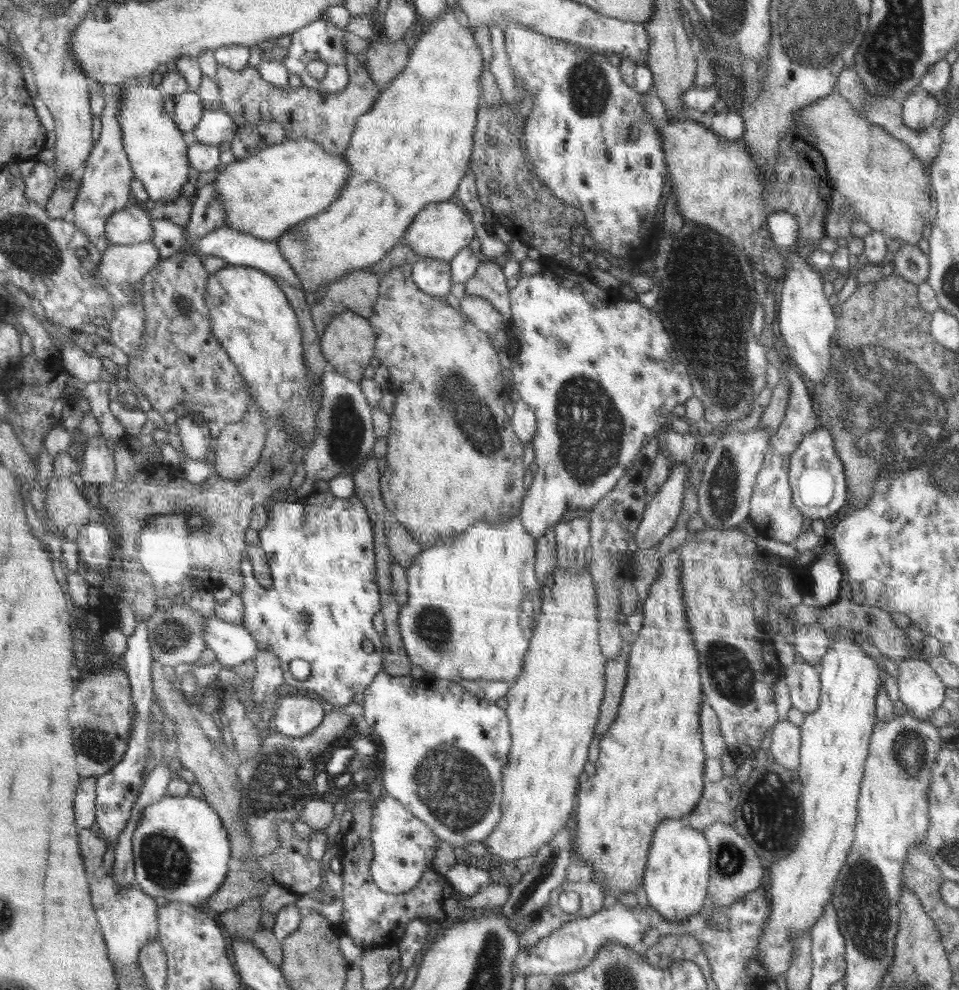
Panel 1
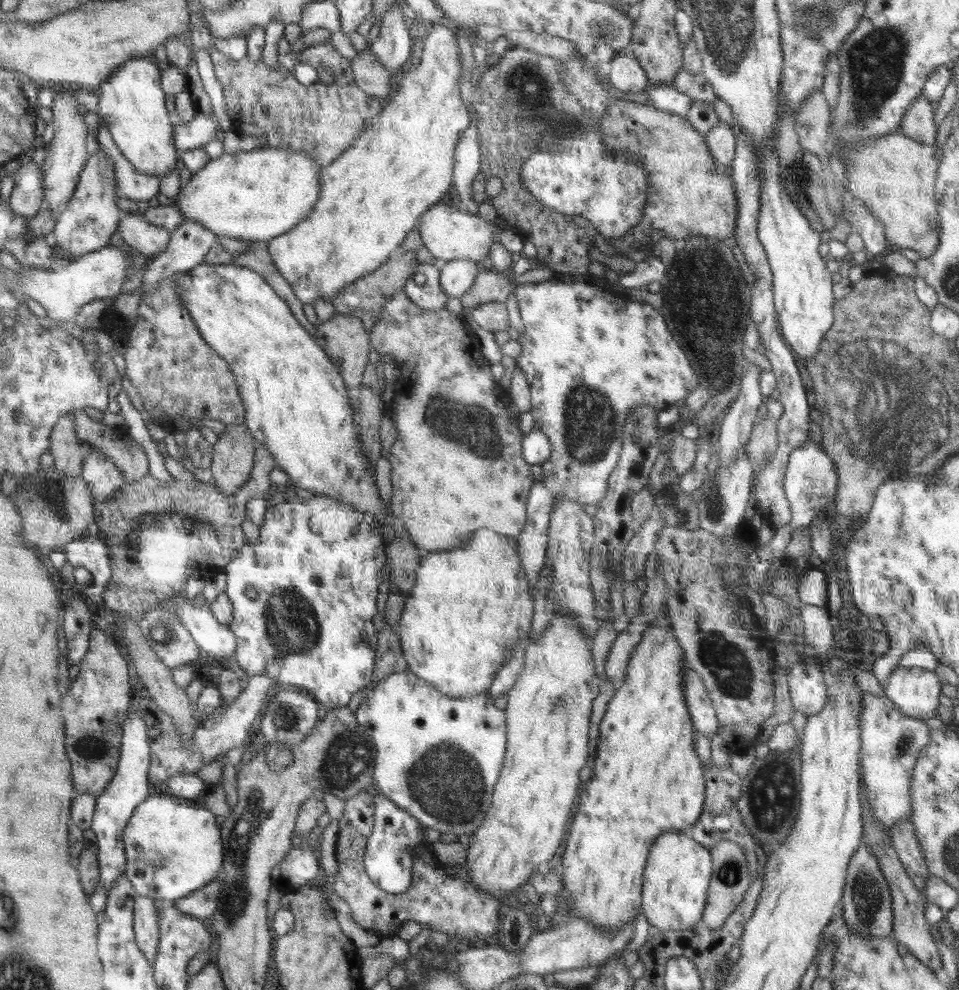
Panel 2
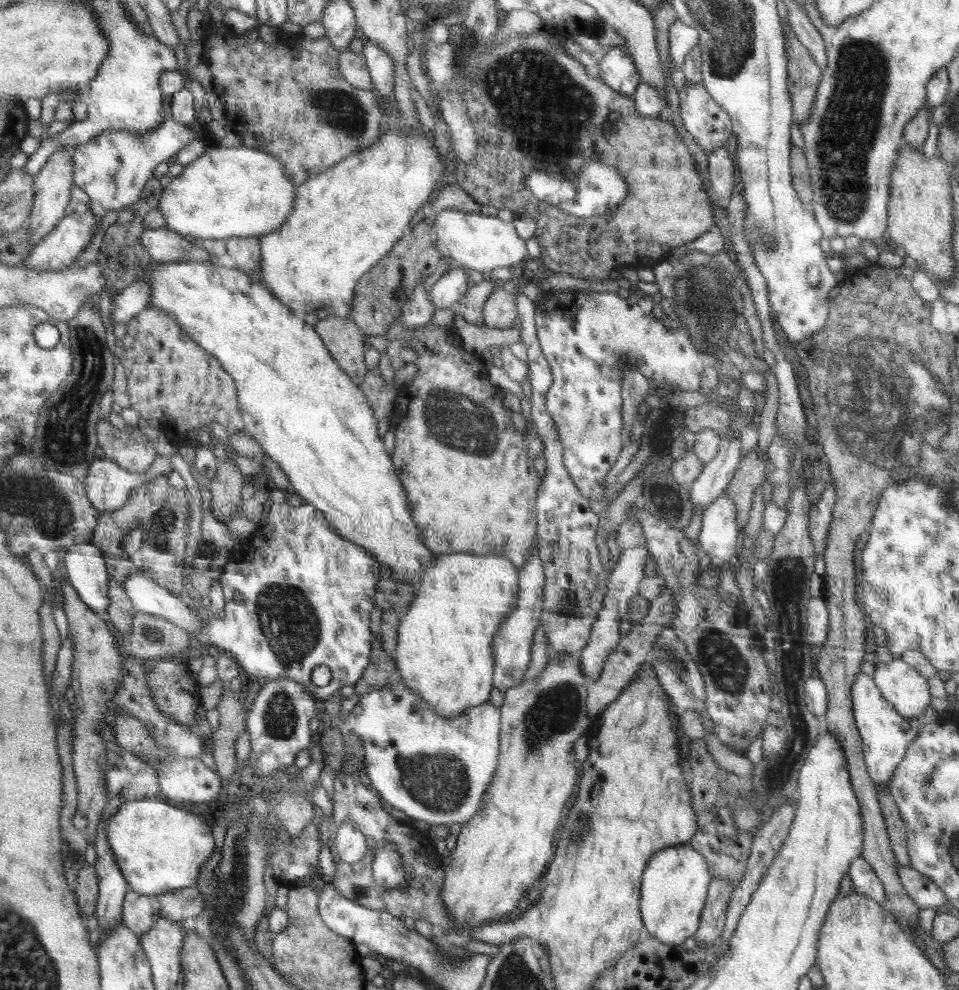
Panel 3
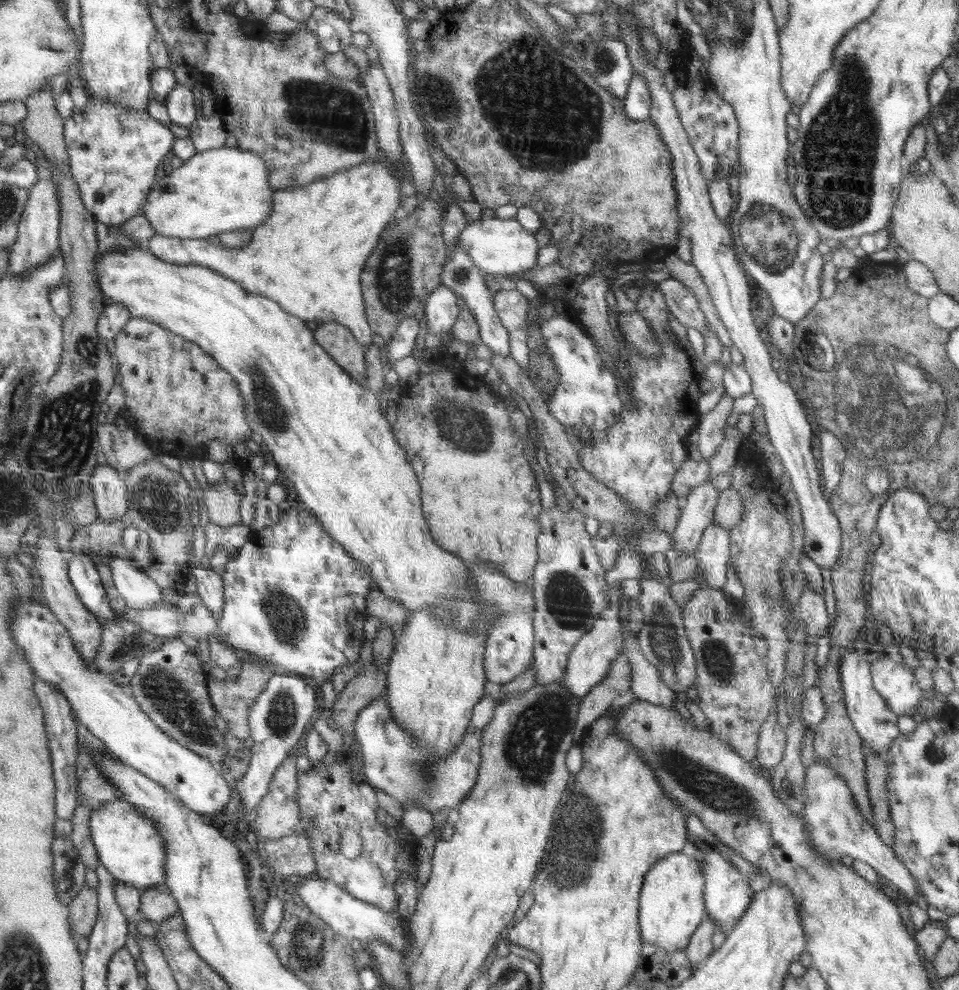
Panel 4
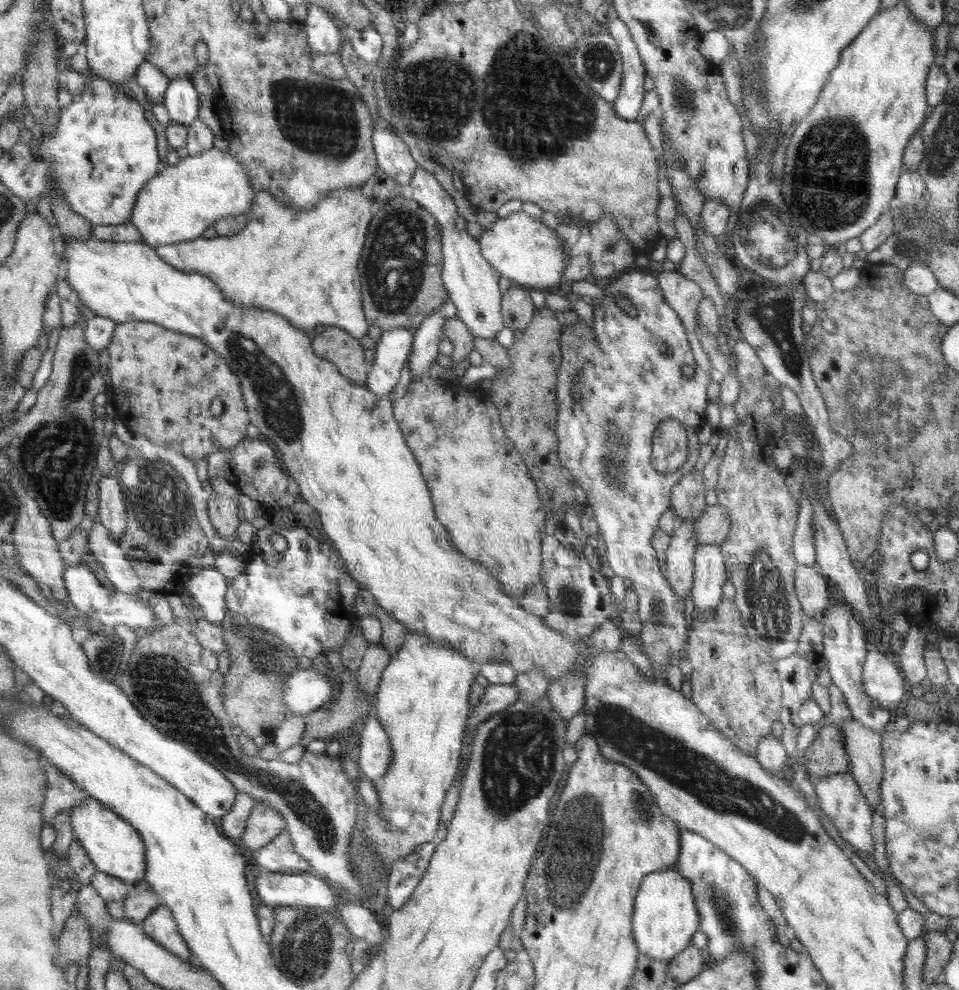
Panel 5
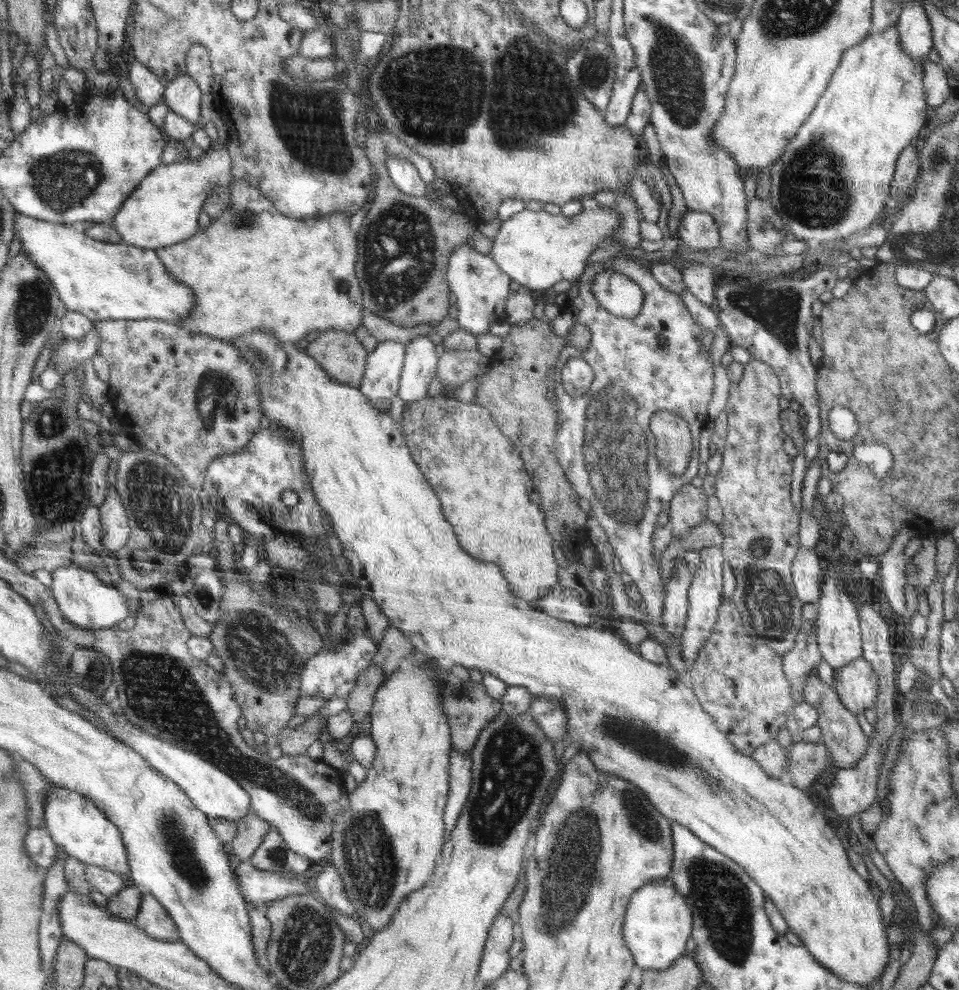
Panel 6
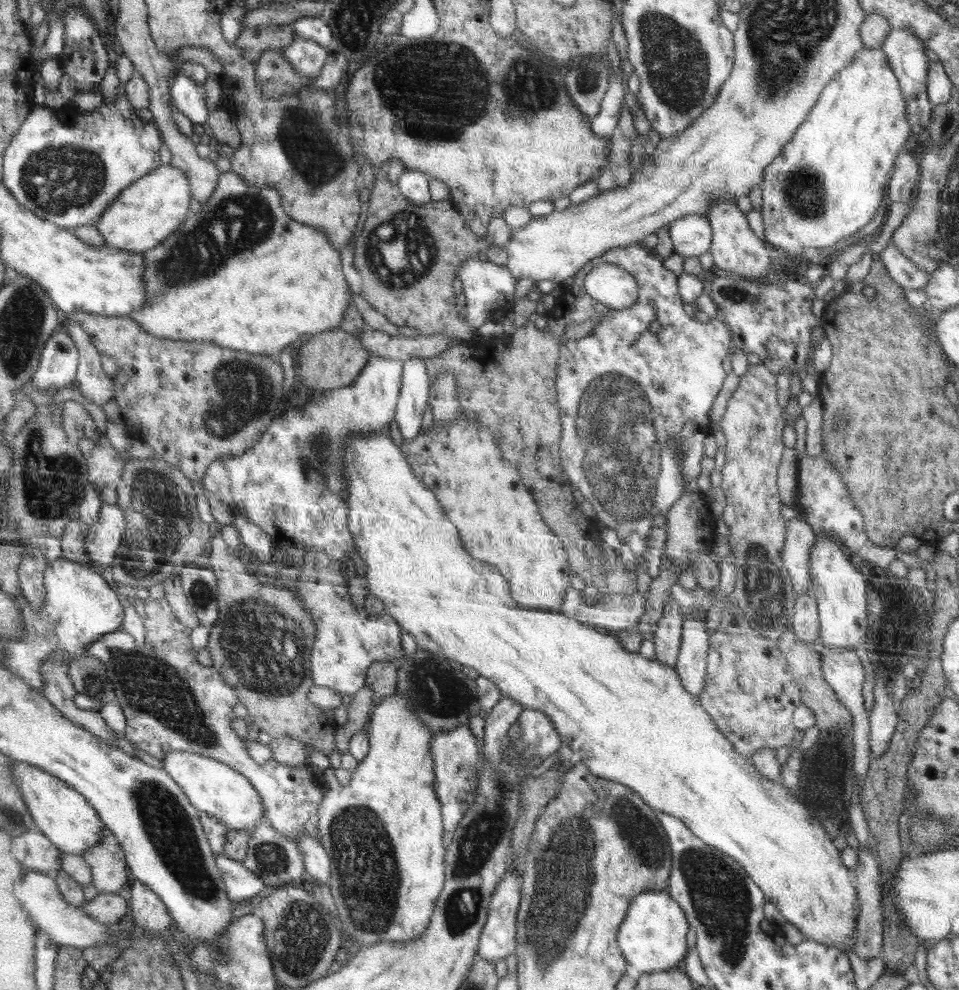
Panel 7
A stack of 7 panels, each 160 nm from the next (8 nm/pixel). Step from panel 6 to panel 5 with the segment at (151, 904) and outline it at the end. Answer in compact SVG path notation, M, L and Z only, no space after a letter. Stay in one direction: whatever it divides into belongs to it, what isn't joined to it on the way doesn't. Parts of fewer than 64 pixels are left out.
M157 906L148 917L140 922L139 926L151 939L172 951L172 954L200 965L180 934L177 922L167 906Z

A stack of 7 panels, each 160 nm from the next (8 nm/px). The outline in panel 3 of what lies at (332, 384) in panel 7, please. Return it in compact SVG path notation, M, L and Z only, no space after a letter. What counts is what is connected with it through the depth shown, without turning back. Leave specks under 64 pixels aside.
M328 316L316 324L316 331L331 351L333 358L355 383L359 384L368 376L370 368L364 364L364 334L350 318Z

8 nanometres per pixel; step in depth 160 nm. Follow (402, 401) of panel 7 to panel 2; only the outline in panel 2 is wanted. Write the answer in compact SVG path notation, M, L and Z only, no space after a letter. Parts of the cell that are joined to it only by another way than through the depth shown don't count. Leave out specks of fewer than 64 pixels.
M464 258L440 265L440 283L448 296L461 297L474 284L477 264Z

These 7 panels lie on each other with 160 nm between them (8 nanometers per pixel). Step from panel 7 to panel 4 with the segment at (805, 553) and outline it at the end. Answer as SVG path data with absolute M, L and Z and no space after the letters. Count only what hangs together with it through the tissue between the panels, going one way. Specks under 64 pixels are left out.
M807 580L800 596L798 616L808 629L807 636L817 639L826 636L831 621L828 619L824 597L816 594L816 591L808 585Z

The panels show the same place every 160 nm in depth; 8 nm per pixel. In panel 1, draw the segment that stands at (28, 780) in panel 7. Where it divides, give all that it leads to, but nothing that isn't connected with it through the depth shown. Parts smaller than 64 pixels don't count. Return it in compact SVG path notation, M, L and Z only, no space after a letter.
M166 794L159 801L146 806L142 816L132 835L135 883L154 898L166 898L172 902L185 902L202 908L229 876L230 844L226 838L228 834L222 828L221 815L216 814L202 797L192 794L175 797Z

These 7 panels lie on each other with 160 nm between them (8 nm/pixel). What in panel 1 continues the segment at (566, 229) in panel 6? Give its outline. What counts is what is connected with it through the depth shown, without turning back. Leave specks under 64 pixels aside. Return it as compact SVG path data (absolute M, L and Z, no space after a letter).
M454 200L432 202L414 217L413 224L406 229L402 245L408 244L414 253L422 257L452 262L472 242L476 233L476 227L472 226L472 223L460 208L460 204L458 206L454 204Z

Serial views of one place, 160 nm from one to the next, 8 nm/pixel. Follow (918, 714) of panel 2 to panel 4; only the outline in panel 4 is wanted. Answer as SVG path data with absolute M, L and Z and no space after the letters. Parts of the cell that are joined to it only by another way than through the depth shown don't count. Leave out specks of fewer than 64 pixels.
M885 655L870 661L872 685L897 715L910 715L924 698L920 685L914 679L913 670L896 663Z

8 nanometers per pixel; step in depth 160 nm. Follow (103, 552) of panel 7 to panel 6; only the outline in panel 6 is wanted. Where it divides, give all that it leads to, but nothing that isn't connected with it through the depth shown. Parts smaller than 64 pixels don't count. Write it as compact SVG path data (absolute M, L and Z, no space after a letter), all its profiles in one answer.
M109 485L106 498L99 506L103 534L101 545L111 552L120 550L132 534L129 518L116 487Z

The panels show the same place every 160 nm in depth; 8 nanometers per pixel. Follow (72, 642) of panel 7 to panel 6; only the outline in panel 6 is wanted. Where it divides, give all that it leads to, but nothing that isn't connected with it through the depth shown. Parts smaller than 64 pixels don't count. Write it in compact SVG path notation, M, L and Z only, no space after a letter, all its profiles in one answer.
M70 564L54 569L51 576L52 585L49 589L62 612L62 617L68 620L68 623L80 629L101 630L115 628L118 622L125 621L128 616L124 596L116 588L112 588L112 584L104 584L93 571Z

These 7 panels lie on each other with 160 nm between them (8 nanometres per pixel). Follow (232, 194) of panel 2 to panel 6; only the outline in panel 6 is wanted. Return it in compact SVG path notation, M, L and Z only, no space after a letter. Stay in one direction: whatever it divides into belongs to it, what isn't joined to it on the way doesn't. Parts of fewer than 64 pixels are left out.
M214 146L196 160L183 162L176 160L172 164L162 164L140 182L129 200L124 201L124 204L118 209L117 216L109 223L118 231L122 241L134 246L157 250L176 245L177 242L185 241L197 232L198 214L200 214L200 209L204 208L205 202L209 200L210 194L214 194L214 190L218 190L218 187L230 190L233 180L232 158L227 148L222 146Z

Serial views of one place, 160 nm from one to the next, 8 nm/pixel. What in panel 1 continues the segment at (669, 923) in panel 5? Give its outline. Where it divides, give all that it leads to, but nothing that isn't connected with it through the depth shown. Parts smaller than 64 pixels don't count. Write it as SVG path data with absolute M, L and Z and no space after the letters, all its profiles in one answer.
M667 818L657 827L644 871L644 892L649 906L666 920L686 920L707 902L711 850L705 834L686 823L686 819Z

